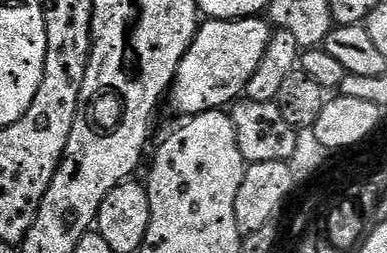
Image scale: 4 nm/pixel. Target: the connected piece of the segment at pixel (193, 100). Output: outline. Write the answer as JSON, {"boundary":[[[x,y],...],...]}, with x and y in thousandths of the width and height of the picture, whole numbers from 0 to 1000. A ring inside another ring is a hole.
{"boundary":[[[682,67],[553,71],[530,79],[509,107],[509,138],[473,237],[447,336],[437,344],[432,403],[468,458],[522,451],[537,435],[566,435],[615,399],[630,375],[659,269],[690,206],[700,115]]]}

